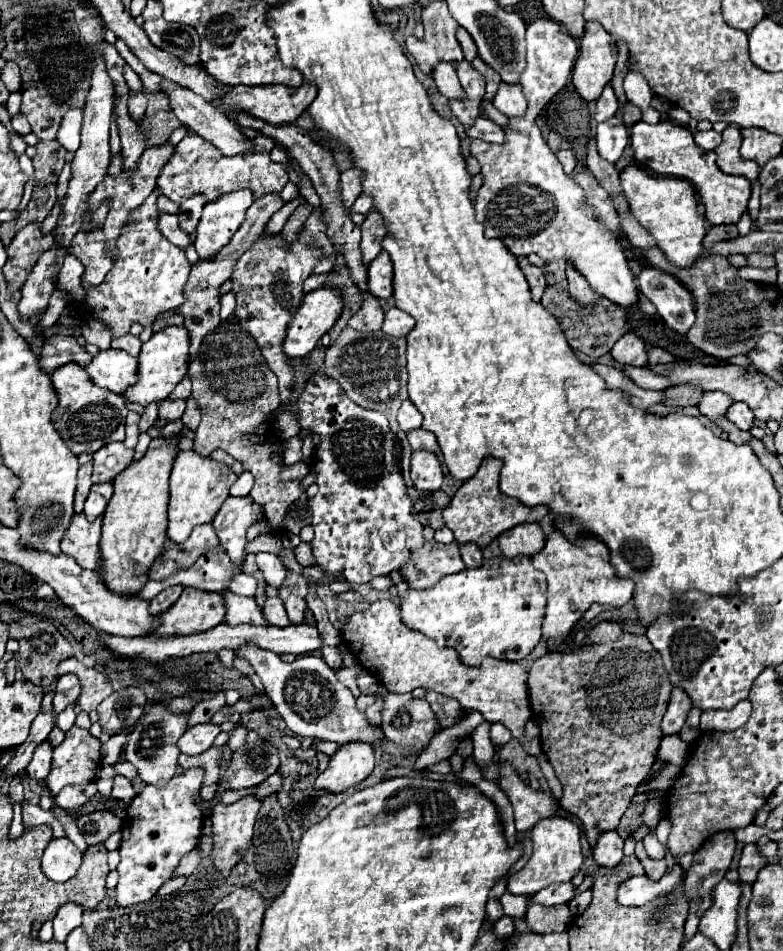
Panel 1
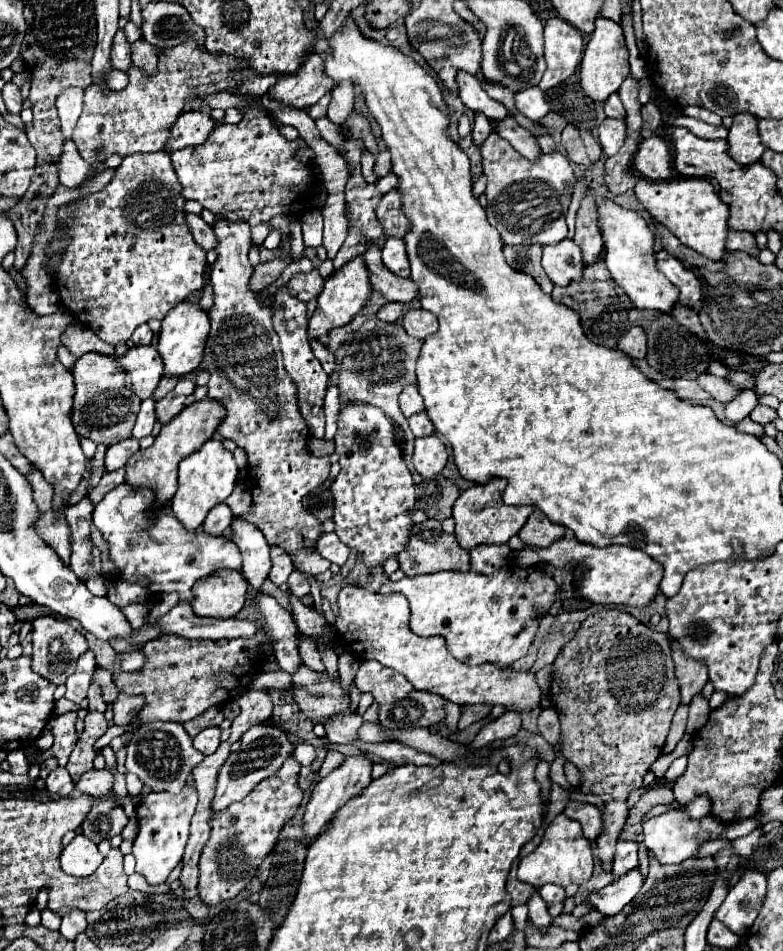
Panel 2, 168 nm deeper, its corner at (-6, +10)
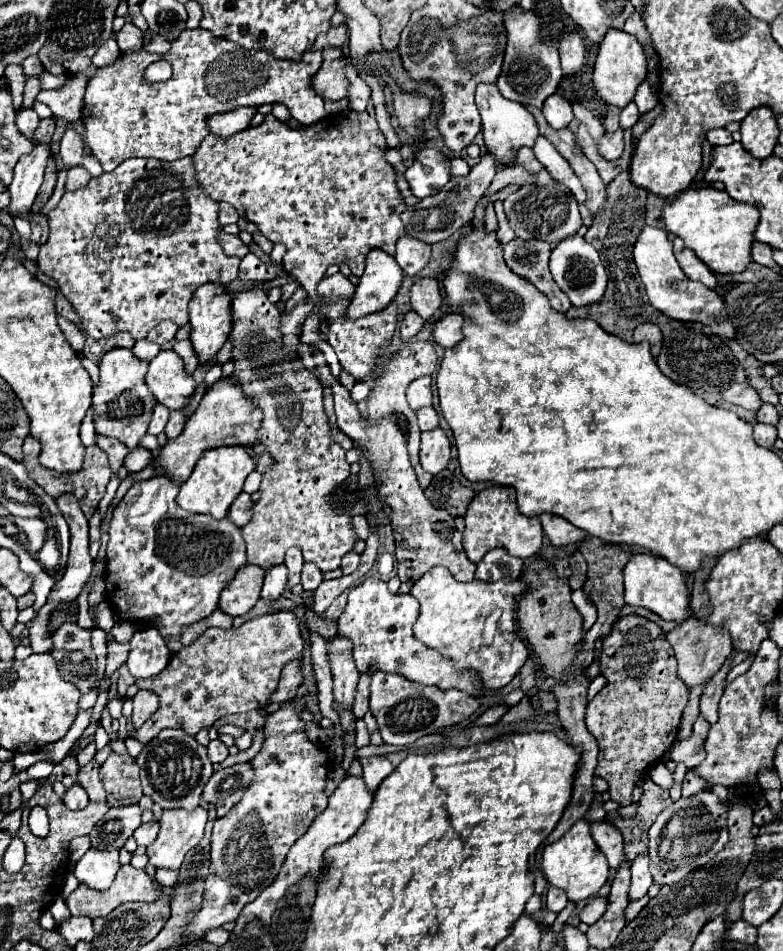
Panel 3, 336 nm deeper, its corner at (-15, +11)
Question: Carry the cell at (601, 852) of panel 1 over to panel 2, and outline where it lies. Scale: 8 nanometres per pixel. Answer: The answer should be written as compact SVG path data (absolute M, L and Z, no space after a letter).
M618 840L616 842L614 862L612 862L614 876L624 876L626 872L634 870L636 866L638 866L638 844L636 842Z

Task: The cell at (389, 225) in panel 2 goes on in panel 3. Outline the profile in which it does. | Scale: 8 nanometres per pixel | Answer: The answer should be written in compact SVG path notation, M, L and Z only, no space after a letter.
M485 153L481 161L469 171L467 177L453 177L437 195L431 195L427 199L421 199L415 207L401 213L401 221L405 223L405 231L409 237L421 239L425 243L439 243L449 239L457 229L473 221L475 205L479 197L487 191L493 177L497 173L497 163L491 153Z

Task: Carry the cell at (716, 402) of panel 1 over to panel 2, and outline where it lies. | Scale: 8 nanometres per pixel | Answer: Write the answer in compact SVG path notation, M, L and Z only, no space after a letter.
M740 390L740 394L736 394L730 402L724 404L724 416L730 422L740 422L752 412L756 404L758 404L758 396L754 394L754 390Z

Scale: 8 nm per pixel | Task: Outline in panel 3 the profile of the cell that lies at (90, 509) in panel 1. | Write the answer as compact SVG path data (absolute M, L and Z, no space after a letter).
M157 475L153 479L147 479L147 481L139 481L135 483L127 495L119 501L119 505L115 507L115 513L113 513L113 519L111 519L111 529L109 529L109 545L107 545L107 577L105 577L105 583L107 583L107 601L115 607L117 615L121 621L129 621L133 625L137 623L149 623L151 627L159 629L159 633L163 635L165 641L179 641L181 639L181 633L185 627L209 617L217 605L219 605L219 595L221 591L229 585L229 581L235 577L237 569L241 565L247 563L247 557L245 557L245 549L243 549L243 535L241 535L241 529L229 521L227 517L217 521L213 517L205 517L205 515L197 515L197 513L189 513L189 511L183 511L177 503L175 503L175 497L179 493L179 487L165 475Z

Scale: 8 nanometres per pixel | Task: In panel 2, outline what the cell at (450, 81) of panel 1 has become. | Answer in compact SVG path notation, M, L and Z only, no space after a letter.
M458 70L456 84L458 84L458 96L462 98L466 108L470 108L472 112L486 114L490 118L490 122L496 122L496 120L502 120L504 116L508 116L508 110L500 102L488 98L488 94L480 86L480 80L474 74Z

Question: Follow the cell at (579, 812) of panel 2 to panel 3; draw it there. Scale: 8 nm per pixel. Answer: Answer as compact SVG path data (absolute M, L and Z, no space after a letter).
M601 821L601 823L591 823L591 835L597 843L597 847L605 853L609 867L613 871L619 869L619 865L625 861L625 853L623 853L623 837L619 833L619 829L609 823L609 821Z

